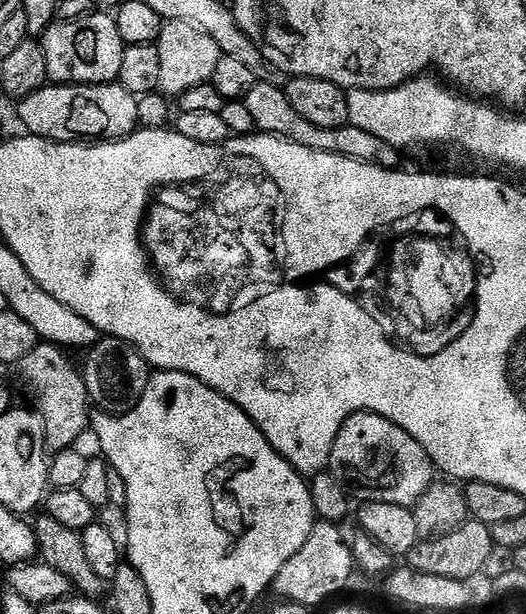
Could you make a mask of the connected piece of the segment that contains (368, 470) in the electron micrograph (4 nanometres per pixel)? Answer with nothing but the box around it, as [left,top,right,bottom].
[328,412,436,508]

